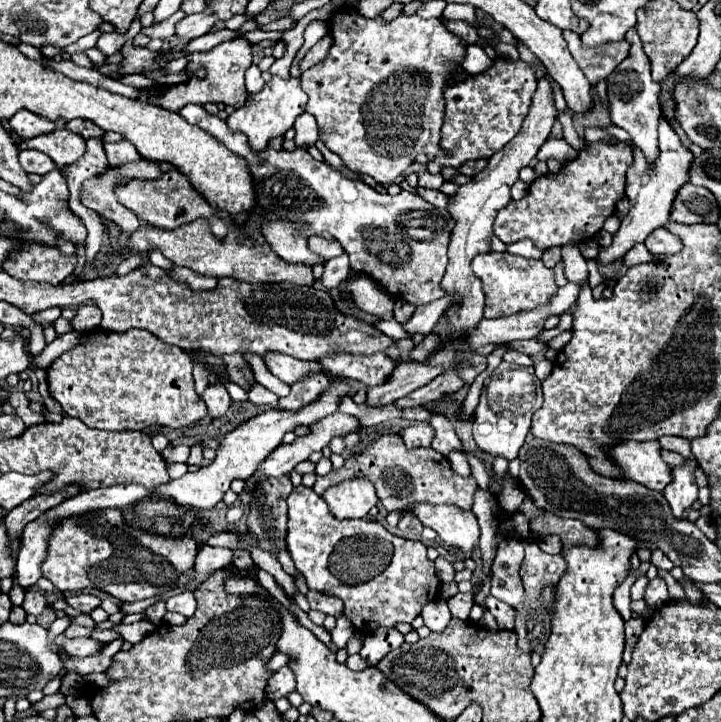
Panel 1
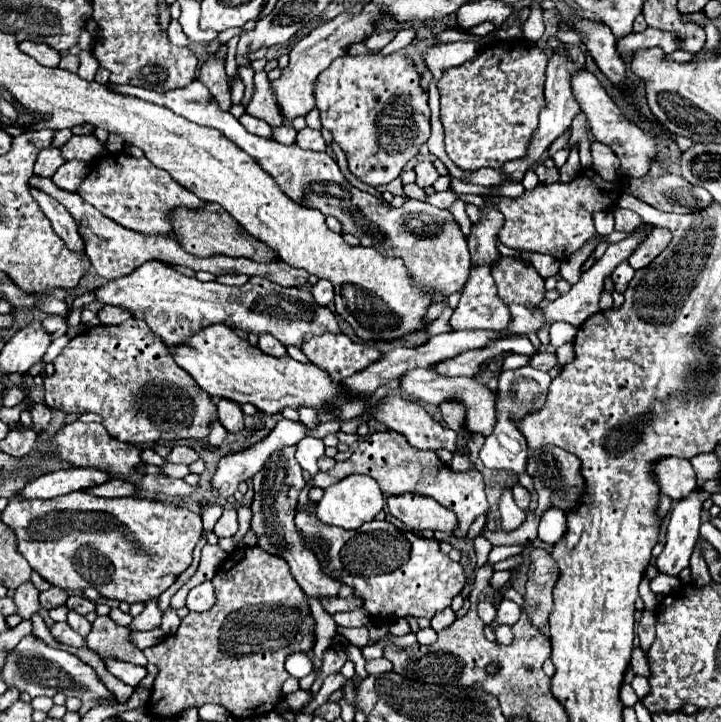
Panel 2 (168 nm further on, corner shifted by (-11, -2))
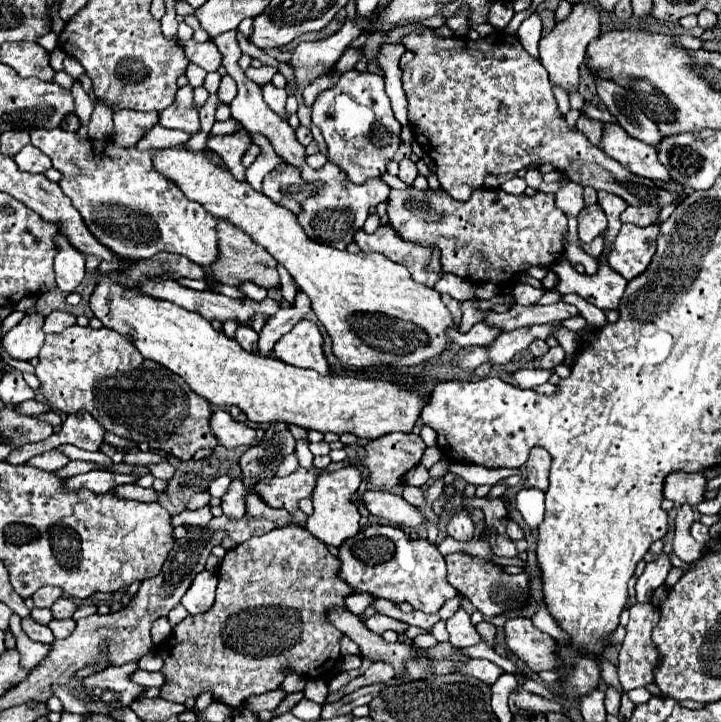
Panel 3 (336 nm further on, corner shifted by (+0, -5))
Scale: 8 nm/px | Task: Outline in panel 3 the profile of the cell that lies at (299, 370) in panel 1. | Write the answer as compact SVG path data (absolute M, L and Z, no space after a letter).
M240 325L238 331L236 331L236 337L234 337L242 349L254 353L256 351L256 339L258 339L258 333L252 329L252 327L246 327L246 325Z

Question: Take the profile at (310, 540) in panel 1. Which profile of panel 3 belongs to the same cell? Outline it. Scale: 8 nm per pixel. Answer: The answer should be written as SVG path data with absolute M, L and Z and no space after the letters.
M372 525L352 539L346 539L338 549L340 577L356 591L388 599L392 603L410 603L424 613L438 609L458 595L446 579L446 561L436 545L426 539L410 539L402 529L390 525Z

